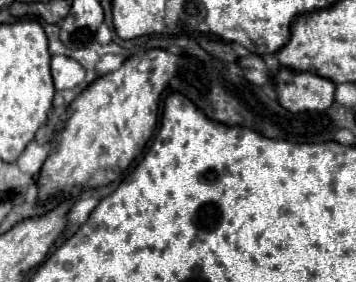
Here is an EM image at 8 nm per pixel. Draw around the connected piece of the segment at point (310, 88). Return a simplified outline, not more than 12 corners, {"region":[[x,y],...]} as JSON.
{"region":[[279,69],[273,85],[291,113],[325,111],[333,81]]}

